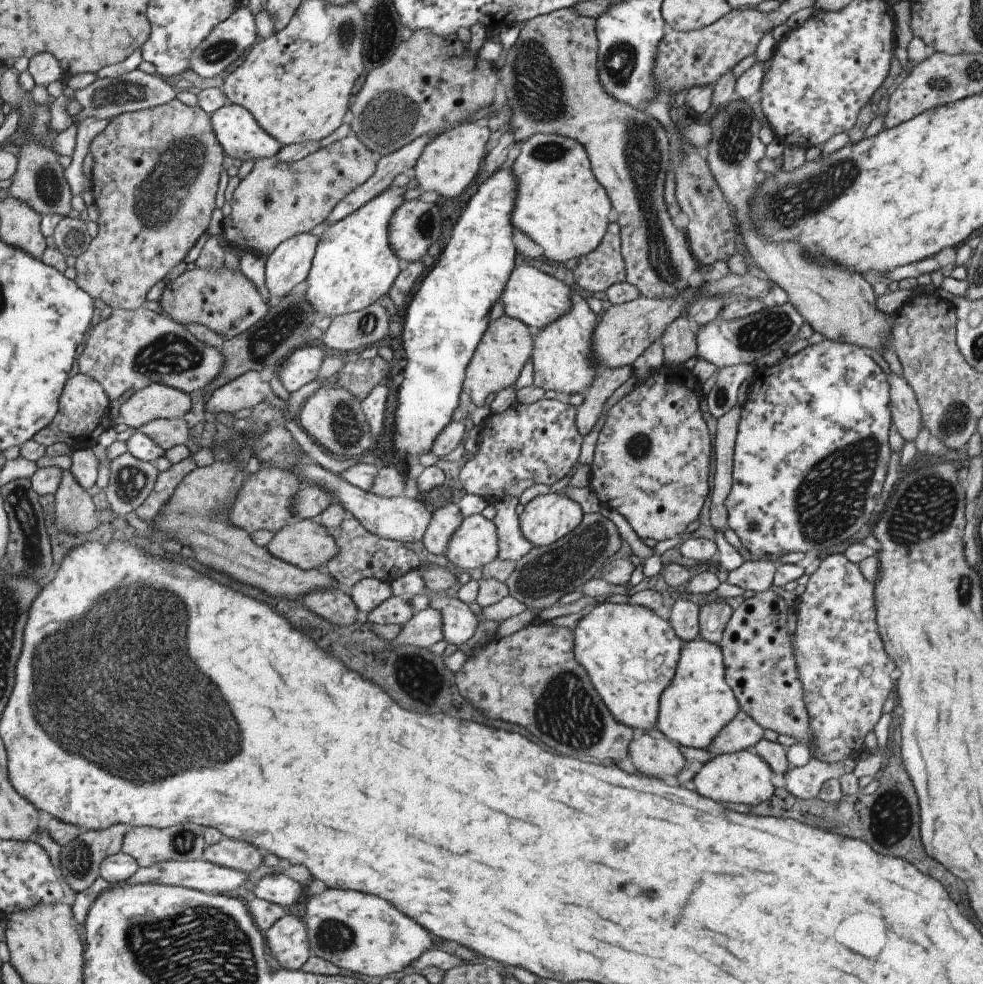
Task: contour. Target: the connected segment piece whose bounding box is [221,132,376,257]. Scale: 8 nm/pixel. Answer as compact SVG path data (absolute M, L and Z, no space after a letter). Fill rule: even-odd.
M349 132L346 137L297 162L279 162L275 157L256 158L249 174L241 178L233 190L230 212L221 223L225 240L241 252L257 252L268 257L280 242L319 225L340 198L373 174L376 163L371 153Z

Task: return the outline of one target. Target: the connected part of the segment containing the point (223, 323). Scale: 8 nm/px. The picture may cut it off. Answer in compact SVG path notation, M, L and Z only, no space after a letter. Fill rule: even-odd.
M224 265L223 268L217 268L217 270L194 267L165 283L158 300L163 314L183 326L200 324L207 330L227 339L251 328L253 324L262 320L268 311L267 304L259 296L257 288L243 273L239 270L229 270Z

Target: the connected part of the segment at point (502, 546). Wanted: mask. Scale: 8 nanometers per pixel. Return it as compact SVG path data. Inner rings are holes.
M505 496L493 501L495 508L492 521L497 535L497 559L507 562L519 560L531 550L531 544L519 532L518 516L515 514L517 497Z

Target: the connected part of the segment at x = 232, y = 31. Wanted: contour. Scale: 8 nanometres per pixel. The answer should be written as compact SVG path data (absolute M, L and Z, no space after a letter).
M246 7L237 8L223 22L219 22L219 24L213 26L211 32L191 52L191 56L189 56L189 70L202 78L211 78L212 76L221 74L235 60L239 60L239 58L245 56L245 52L255 42L255 36L256 26L253 14Z

